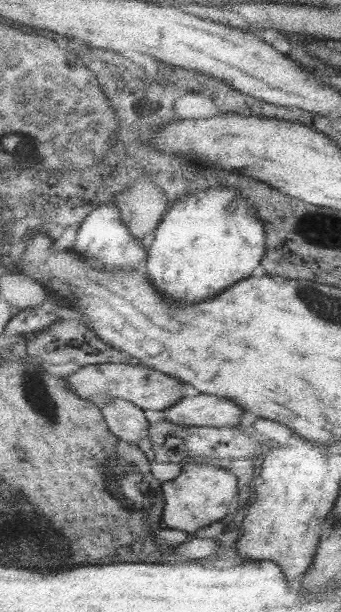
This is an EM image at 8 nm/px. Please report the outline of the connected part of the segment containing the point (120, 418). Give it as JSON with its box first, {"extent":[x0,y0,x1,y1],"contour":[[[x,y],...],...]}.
{"extent":[101,399,151,443],"contour":[[[111,399],[108,406],[101,408],[109,424],[110,431],[128,443],[138,443],[149,436],[151,424],[144,415],[144,410],[126,399]]]}

